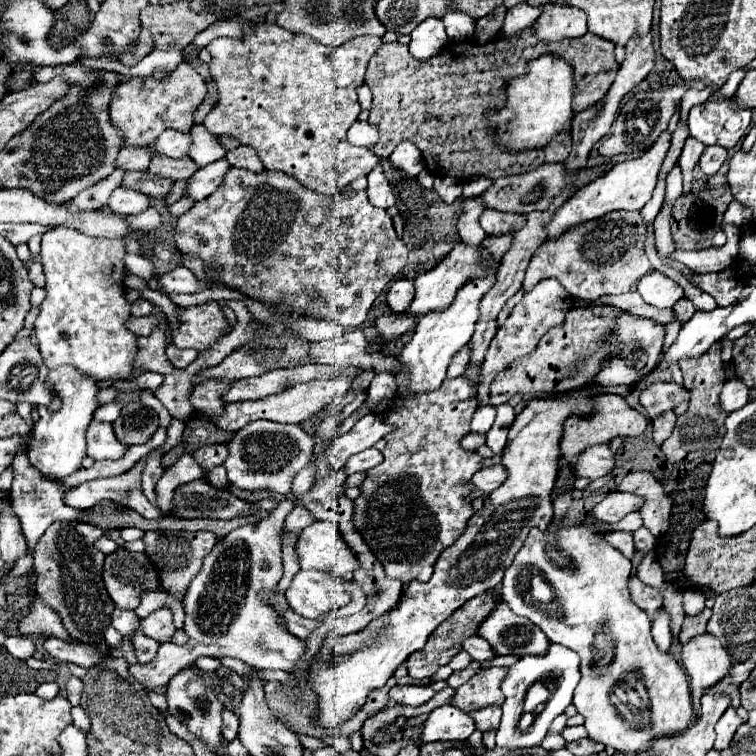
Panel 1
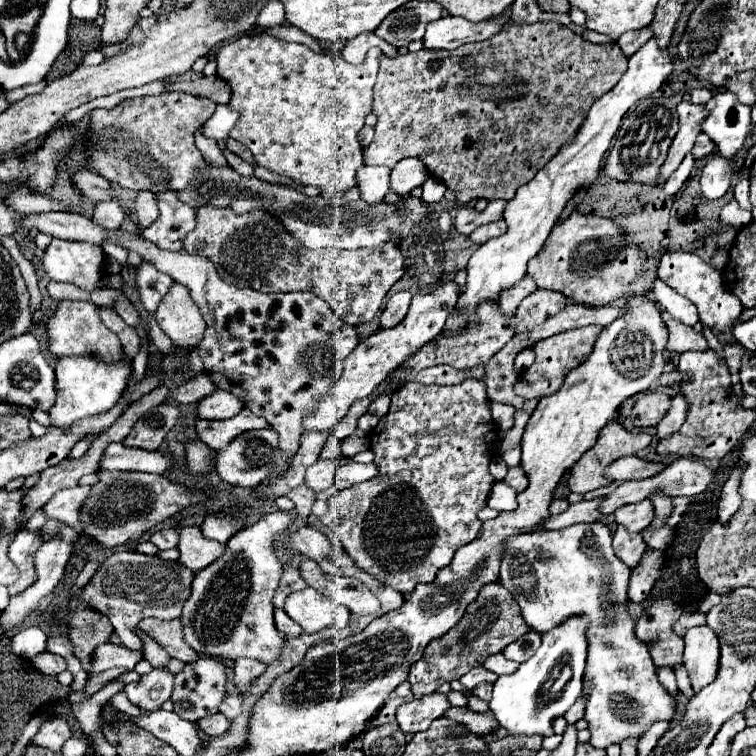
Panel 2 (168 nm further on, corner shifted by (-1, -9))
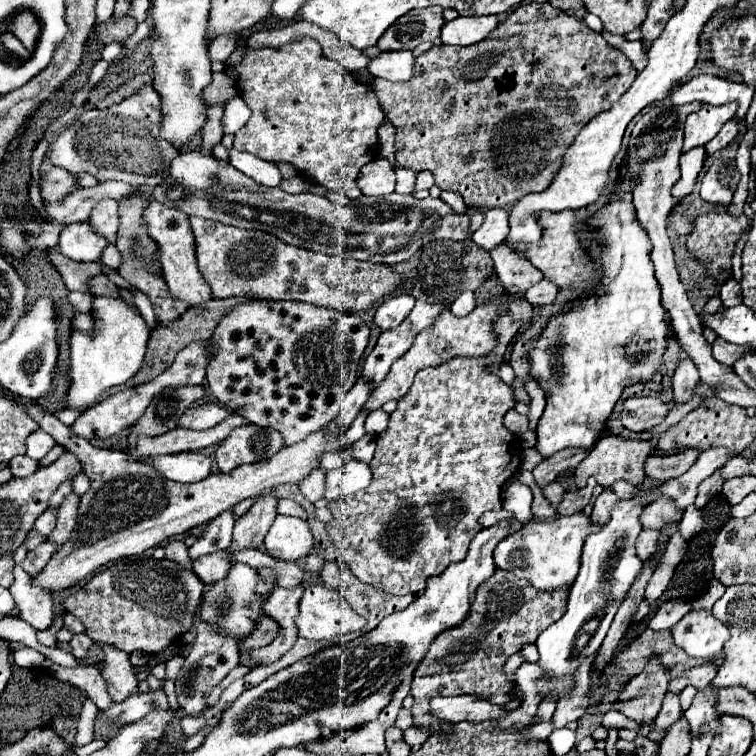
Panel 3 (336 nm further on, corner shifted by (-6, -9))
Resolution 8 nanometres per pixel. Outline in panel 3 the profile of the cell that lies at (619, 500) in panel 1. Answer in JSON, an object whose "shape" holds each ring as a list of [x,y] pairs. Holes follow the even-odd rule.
{"shape":[[[662,495],[644,509],[644,513],[640,515],[640,521],[644,529],[662,529],[668,523],[682,521],[682,515],[684,515],[684,509],[678,509],[672,497]]]}

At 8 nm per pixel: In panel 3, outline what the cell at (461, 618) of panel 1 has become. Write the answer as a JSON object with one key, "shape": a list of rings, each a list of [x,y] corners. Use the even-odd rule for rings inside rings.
{"shape":[[[498,569],[476,591],[476,599],[472,603],[468,617],[460,625],[440,633],[440,637],[432,641],[428,653],[420,661],[414,673],[414,679],[412,679],[412,689],[410,689],[410,695],[414,697],[414,705],[412,705],[414,725],[422,729],[430,729],[434,735],[444,735],[444,739],[448,739],[452,725],[448,721],[436,721],[436,717],[430,715],[430,697],[436,697],[436,695],[484,695],[488,697],[494,693],[508,693],[508,689],[516,687],[514,675],[512,677],[504,675],[504,663],[508,661],[510,655],[518,653],[524,645],[534,643],[536,637],[544,629],[556,623],[564,615],[566,605],[568,605],[568,589],[556,589],[556,593],[544,593],[542,589],[532,589],[532,585],[528,585],[526,579],[518,579],[514,573]]]}

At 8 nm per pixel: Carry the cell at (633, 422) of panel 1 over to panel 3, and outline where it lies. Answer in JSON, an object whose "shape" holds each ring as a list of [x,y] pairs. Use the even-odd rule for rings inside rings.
{"shape":[[[614,435],[608,437],[600,437],[596,447],[590,451],[590,455],[576,467],[574,471],[574,479],[576,479],[576,487],[584,487],[588,477],[594,477],[598,481],[598,485],[602,487],[610,487],[614,481],[624,479],[632,485],[642,485],[644,483],[644,463],[650,457],[652,445],[650,441],[636,441],[636,439],[620,439]]]}

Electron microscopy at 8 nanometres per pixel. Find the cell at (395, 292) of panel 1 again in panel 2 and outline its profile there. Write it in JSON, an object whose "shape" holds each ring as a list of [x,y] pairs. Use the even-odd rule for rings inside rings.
{"shape":[[[399,291],[399,293],[391,295],[389,301],[387,301],[387,307],[385,307],[385,311],[381,313],[381,319],[379,319],[381,327],[399,325],[407,315],[407,309],[411,305],[411,297],[413,295],[409,291]]]}

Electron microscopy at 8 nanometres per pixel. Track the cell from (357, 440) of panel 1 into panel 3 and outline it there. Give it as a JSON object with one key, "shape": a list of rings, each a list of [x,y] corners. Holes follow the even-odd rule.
{"shape":[[[316,469],[300,483],[302,495],[312,503],[316,503],[318,499],[324,497],[324,473],[326,473],[324,469]]]}

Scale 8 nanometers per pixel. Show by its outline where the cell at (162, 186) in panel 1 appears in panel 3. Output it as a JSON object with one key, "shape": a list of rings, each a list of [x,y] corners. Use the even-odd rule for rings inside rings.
{"shape":[[[52,167],[44,177],[40,177],[40,195],[44,201],[58,201],[76,189],[76,179],[72,173]]]}

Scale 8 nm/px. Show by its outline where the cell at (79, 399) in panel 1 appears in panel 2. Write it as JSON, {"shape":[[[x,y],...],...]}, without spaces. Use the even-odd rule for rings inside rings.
{"shape":[[[67,357],[57,361],[55,373],[57,373],[57,401],[49,409],[51,427],[67,431],[71,429],[71,425],[87,417],[107,413],[119,401],[125,383],[131,375],[131,365],[125,361],[125,357],[119,361],[119,365],[105,365],[95,357]]]}

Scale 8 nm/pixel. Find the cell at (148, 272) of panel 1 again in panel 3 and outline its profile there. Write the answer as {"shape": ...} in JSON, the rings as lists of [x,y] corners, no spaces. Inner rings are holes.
{"shape":[[[102,199],[96,203],[96,207],[92,209],[90,215],[90,223],[94,225],[94,229],[106,237],[110,243],[114,243],[116,231],[118,231],[118,201],[116,199]]]}

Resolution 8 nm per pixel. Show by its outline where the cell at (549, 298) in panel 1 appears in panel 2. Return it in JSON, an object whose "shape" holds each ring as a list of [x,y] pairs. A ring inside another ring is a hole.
{"shape":[[[537,289],[529,297],[525,297],[517,307],[515,335],[525,335],[533,331],[535,327],[543,325],[547,319],[557,315],[565,305],[567,305],[567,299],[563,297],[563,293]]]}

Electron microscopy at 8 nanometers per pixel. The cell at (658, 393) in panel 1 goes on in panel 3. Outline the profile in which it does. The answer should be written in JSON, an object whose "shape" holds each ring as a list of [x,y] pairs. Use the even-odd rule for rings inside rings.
{"shape":[[[630,397],[622,407],[622,425],[630,431],[646,431],[662,423],[668,413],[668,403],[658,397]]]}

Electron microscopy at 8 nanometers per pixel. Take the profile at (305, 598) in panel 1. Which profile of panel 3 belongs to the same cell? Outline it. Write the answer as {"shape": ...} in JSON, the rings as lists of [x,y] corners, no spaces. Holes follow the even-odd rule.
{"shape":[[[318,583],[318,585],[310,585],[308,589],[304,589],[304,595],[300,599],[300,613],[296,617],[296,625],[298,625],[300,637],[310,639],[310,641],[320,641],[320,639],[334,639],[338,635],[362,631],[362,627],[366,625],[366,619],[362,615],[358,615],[350,607],[350,603],[344,601],[344,597],[340,597],[340,591]]]}

